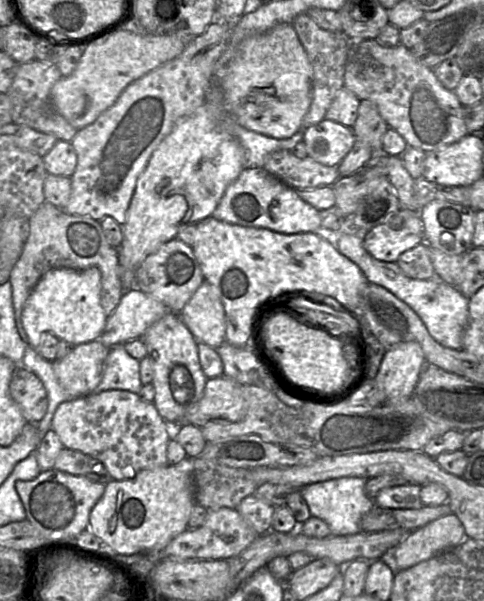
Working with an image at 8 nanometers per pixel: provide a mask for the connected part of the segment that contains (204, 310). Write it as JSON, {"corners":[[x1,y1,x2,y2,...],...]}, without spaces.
{"corners":[[206,280,195,291,179,316,198,342,217,349,226,341,225,309,218,292]]}

